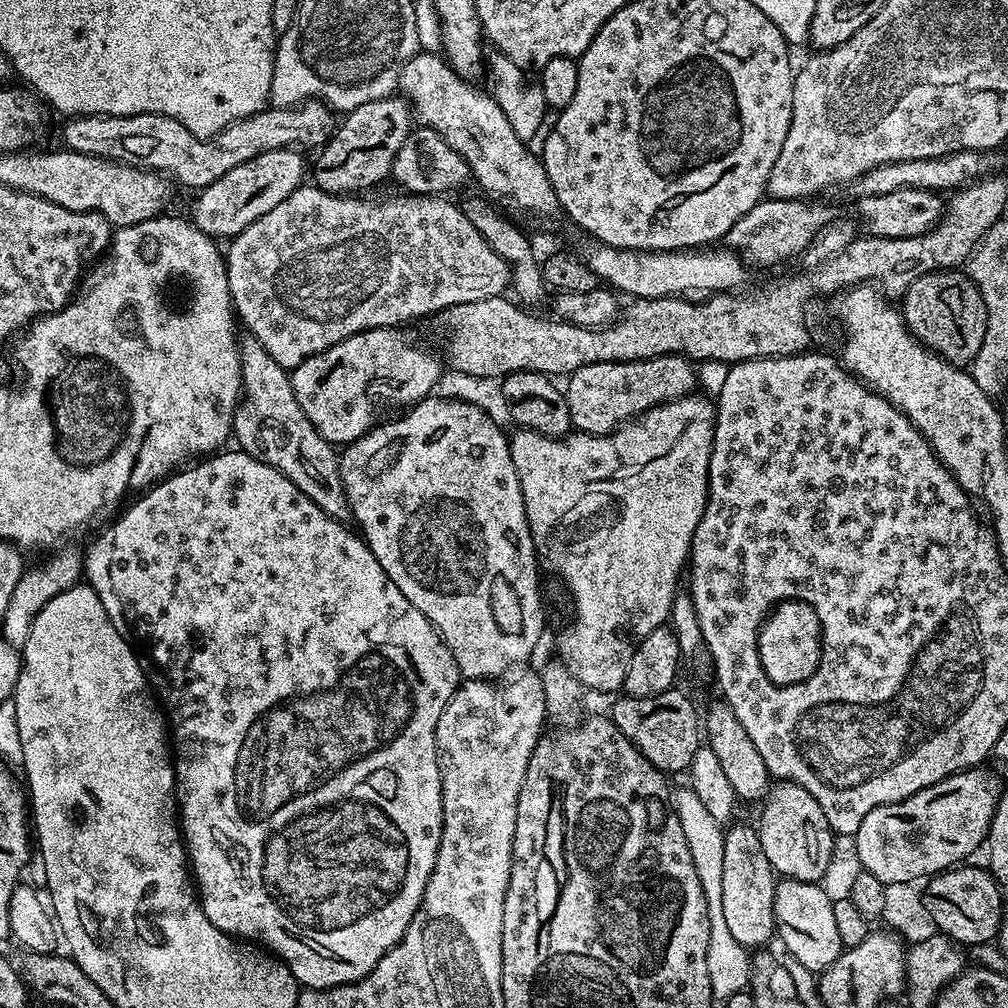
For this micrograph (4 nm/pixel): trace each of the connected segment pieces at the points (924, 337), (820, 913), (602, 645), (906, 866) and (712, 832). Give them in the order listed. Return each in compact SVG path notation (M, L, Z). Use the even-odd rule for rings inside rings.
M937 270L926 274L922 278L918 278L909 288L904 292L902 297L902 311L904 313L904 321L906 326L912 332L913 336L920 341L924 347L929 348L932 352L943 358L946 362L957 366L968 366L971 365L972 360L978 354L978 350L982 350L982 338L986 338L986 302L982 302L982 294L978 290L978 286L971 280L968 275L960 270Z
M781 879L774 890L775 935L780 936L784 948L808 972L819 974L831 966L845 946L838 938L838 926L834 923L832 900L819 883Z
M689 394L671 400L668 404L660 404L649 412L643 412L634 420L621 424L614 432L607 436L591 436L585 432L573 431L571 434L561 436L543 436L529 428L520 428L516 433L511 433L508 445L510 458L514 462L514 470L518 474L518 482L524 499L526 518L530 526L530 534L534 542L536 559L539 567L545 573L557 576L568 587L572 595L572 604L576 607L576 617L572 625L560 636L559 659L578 678L578 682L585 689L593 688L596 692L619 693L624 686L626 666L630 658L634 658L636 647L650 634L650 630L659 628L669 623L672 615L672 603L678 595L676 587L680 584L680 571L685 571L690 560L694 530L698 530L698 522L702 522L702 514L706 510L708 501L708 471L710 470L710 456L714 446L714 428L716 426L716 406L711 399L704 396Z
M977 766L955 772L902 802L870 810L854 837L863 871L874 874L885 885L910 883L931 878L967 861L964 859L987 841L988 827L1000 801L1000 780L986 769Z
M689 786L673 787L670 792L670 806L678 814L682 822L682 834L686 834L686 846L690 846L690 858L694 860L694 870L698 870L698 882L702 882L702 890L706 896L706 906L710 914L710 946L706 954L706 967L710 970L710 990L717 1001L723 1002L734 994L745 991L749 987L752 975L752 961L749 949L734 942L734 934L726 927L726 918L722 911L722 846L724 845L725 829L706 810L705 804Z

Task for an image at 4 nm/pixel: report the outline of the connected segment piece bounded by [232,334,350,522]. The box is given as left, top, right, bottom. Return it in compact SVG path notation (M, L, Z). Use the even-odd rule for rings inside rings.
M251 334L241 335L238 343L244 387L232 423L232 436L240 443L237 444L239 451L277 468L326 515L341 522L347 521L350 505L344 493L341 457L334 445L314 430L314 422L306 418L306 410L298 406L296 385L289 369L278 366L278 362L266 354L266 346Z

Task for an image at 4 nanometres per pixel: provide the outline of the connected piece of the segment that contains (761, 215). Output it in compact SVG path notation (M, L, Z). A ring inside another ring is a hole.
M771 198L759 200L750 210L746 210L746 214L742 214L742 218L738 218L738 222L734 222L734 226L730 226L726 237L727 247L743 257L749 265L780 264L783 260L790 259L791 256L799 257L811 246L812 239L838 216L838 212L835 212L830 205L812 203L816 202L809 202L804 198L799 200L773 200Z

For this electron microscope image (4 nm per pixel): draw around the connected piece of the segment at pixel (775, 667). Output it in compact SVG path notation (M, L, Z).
M784 600L776 605L759 632L759 658L766 676L776 685L796 685L805 681L820 661L820 632L818 616L808 603Z

